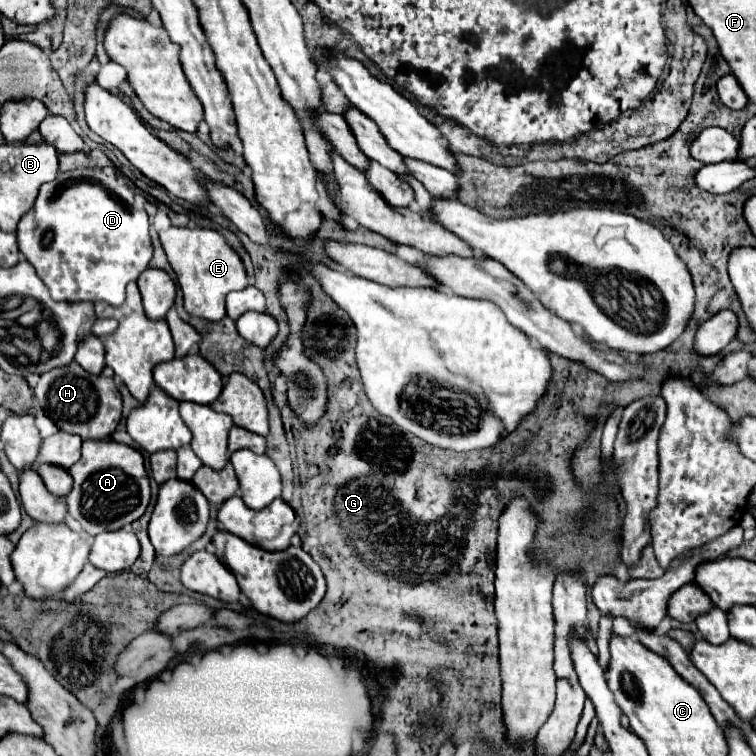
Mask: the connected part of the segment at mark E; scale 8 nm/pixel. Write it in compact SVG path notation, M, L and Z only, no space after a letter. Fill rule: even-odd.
M170 227L160 231L160 243L176 273L178 285L184 293L184 309L190 315L218 321L226 317L224 299L230 291L246 287L246 269L236 249L214 229Z

